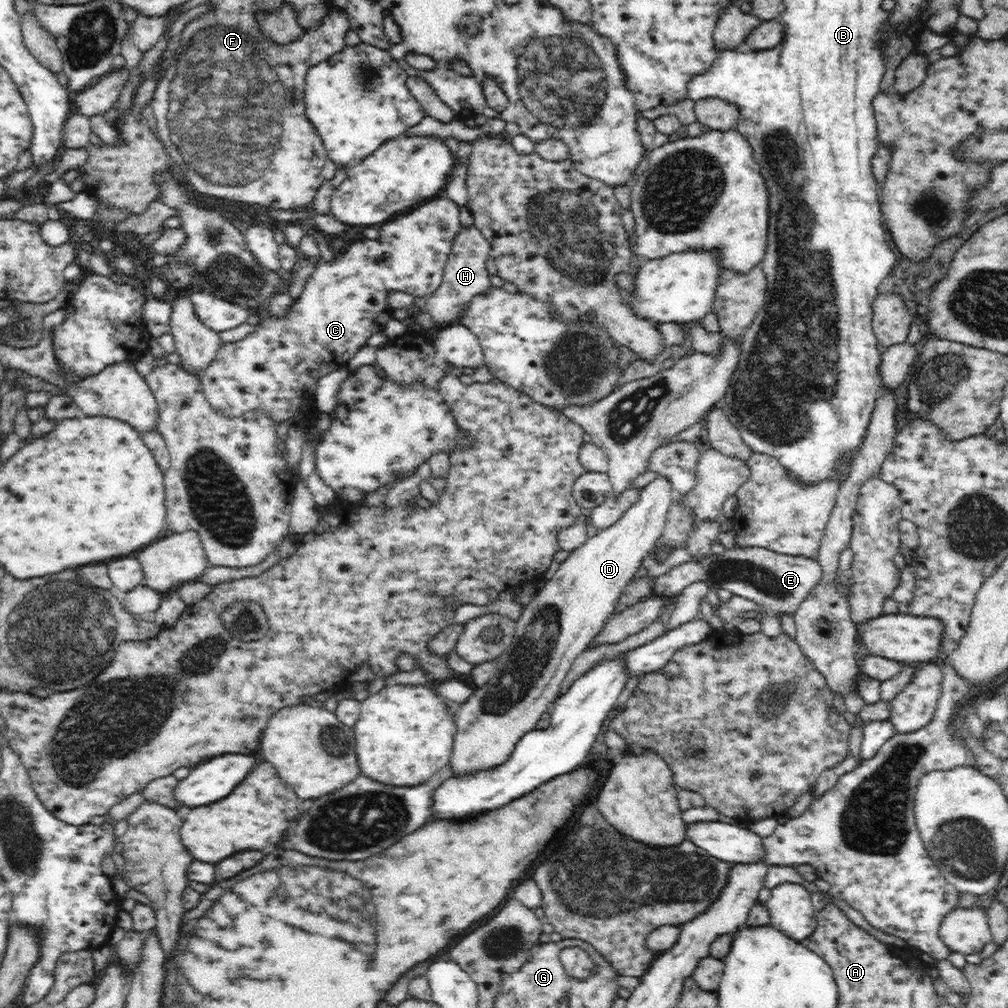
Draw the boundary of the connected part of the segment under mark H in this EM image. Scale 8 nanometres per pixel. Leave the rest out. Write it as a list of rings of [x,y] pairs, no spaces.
[[[475,226],[469,229],[461,228],[458,236],[454,239],[451,254],[446,261],[442,284],[434,292],[424,305],[424,310],[432,315],[432,321],[436,326],[458,324],[457,321],[467,310],[467,305],[472,298],[486,293],[488,286],[492,286],[486,260],[490,254],[490,243],[484,239],[482,233]]]

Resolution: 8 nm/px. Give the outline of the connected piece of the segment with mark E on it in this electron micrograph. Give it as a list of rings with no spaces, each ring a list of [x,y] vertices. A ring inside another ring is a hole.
[[[734,546],[725,548],[720,554],[690,554],[689,560],[670,567],[668,572],[656,579],[653,592],[659,596],[679,595],[686,587],[704,582],[710,590],[728,590],[733,595],[757,602],[764,612],[782,617],[795,613],[800,602],[804,602],[804,598],[818,587],[822,577],[823,569],[818,559],[773,553],[754,546]]]

